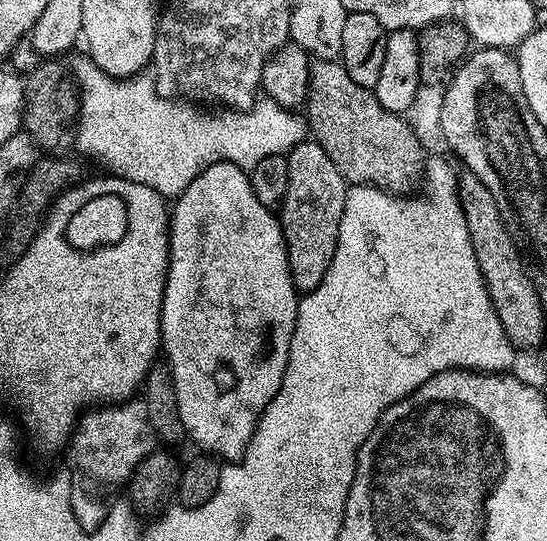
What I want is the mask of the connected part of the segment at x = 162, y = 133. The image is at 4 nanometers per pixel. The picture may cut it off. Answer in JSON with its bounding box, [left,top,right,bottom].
[72,54,308,198]

